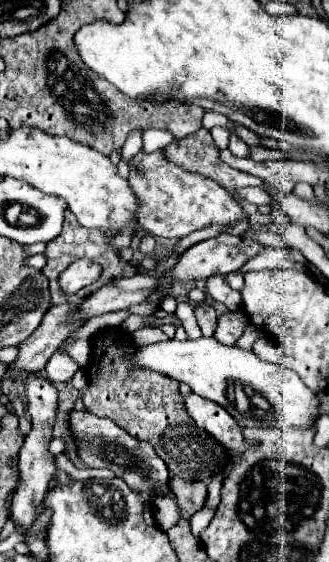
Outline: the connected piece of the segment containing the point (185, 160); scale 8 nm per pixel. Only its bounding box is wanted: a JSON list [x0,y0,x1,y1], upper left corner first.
[163,128,265,192]

